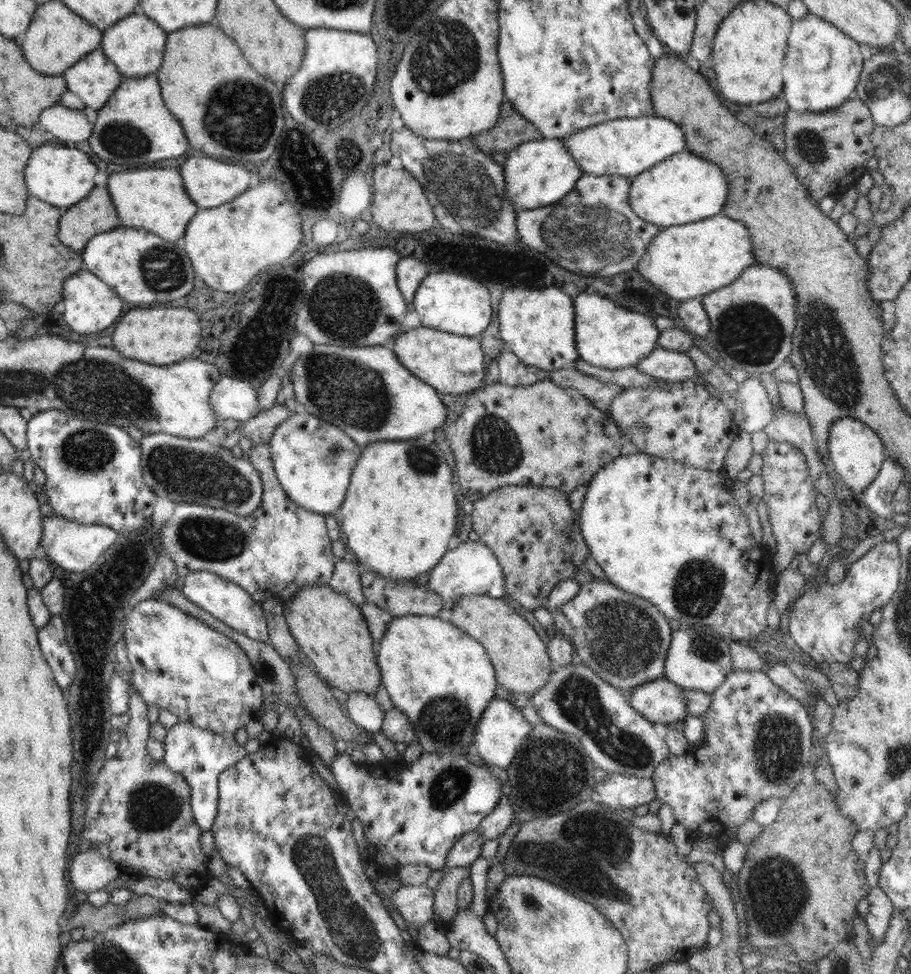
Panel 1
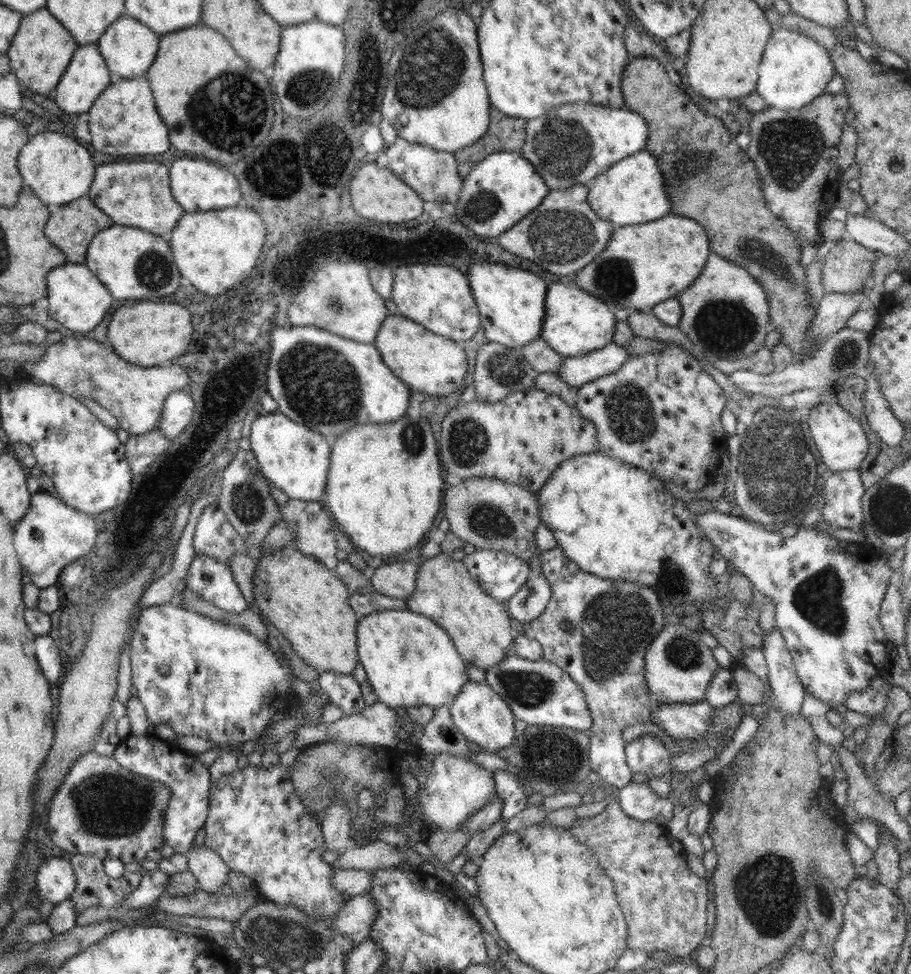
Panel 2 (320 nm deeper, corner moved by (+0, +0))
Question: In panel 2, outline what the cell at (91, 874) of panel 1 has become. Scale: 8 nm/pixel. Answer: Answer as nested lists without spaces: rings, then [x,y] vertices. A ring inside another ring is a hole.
[[[67,856],[53,857],[38,867],[36,886],[43,900],[49,900],[57,905],[69,898],[75,884],[75,872]]]

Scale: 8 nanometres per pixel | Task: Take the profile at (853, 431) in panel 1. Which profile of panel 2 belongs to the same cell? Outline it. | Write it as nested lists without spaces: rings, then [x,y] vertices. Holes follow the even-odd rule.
[[[820,403],[813,407],[805,418],[808,423],[810,434],[814,438],[820,458],[826,464],[829,473],[843,470],[856,470],[862,460],[866,458],[869,438],[867,428],[856,420],[846,409],[838,403]]]

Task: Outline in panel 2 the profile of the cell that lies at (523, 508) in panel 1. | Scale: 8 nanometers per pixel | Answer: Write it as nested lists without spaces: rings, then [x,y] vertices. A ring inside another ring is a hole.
[[[470,477],[460,484],[450,485],[445,491],[446,504],[442,506],[444,516],[450,523],[449,531],[453,532],[460,540],[474,544],[477,550],[505,551],[530,565],[534,554],[542,556],[535,543],[536,527],[542,524],[538,514],[538,499],[536,492],[526,490],[516,484],[509,484],[500,479],[486,477]]]

